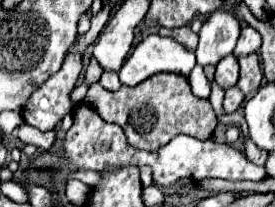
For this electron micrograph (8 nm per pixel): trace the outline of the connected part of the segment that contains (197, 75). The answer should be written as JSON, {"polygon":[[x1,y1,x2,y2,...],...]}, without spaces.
{"polygon":[[196,64,189,74,188,80,194,95,202,99,209,99,210,83,204,73,203,67]]}

